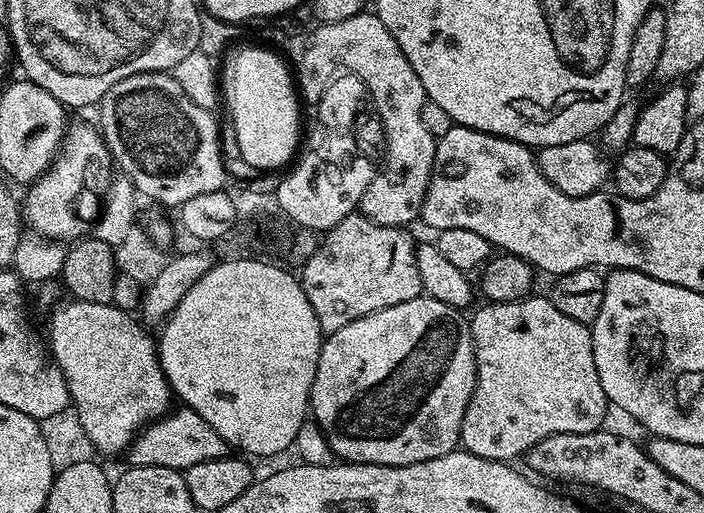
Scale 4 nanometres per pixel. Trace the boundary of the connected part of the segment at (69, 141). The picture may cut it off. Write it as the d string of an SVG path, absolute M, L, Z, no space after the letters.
M69 123L62 149L57 153L56 160L53 161L47 172L38 177L35 184L27 189L28 197L23 197L22 215L27 227L37 235L57 242L75 242L87 237L100 218L102 197L110 183L108 171L113 171L113 168L112 155L108 153L108 148L104 145L104 137L100 135L99 131L93 125L91 128L88 124Z

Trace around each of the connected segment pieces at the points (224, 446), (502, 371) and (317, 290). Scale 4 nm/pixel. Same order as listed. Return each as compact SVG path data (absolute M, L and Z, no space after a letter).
M183 406L145 425L126 448L127 463L131 467L166 466L177 470L198 466L198 462L222 458L229 455L229 452L230 446L222 438L222 434L218 434L218 430L214 430L214 426L210 426L210 422L202 418L202 414Z
M533 294L514 302L506 302L505 304L488 302L483 306L485 308L478 309L473 316L470 316L472 341L476 355L476 385L474 386L474 394L470 398L470 406L466 406L466 414L462 418L460 444L463 451L474 454L478 458L512 462L515 461L515 456L523 457L528 449L533 448L538 442L542 442L542 438L550 438L556 432L558 434L586 434L597 431L601 427L609 403L602 390L602 381L598 378L598 366L594 366L591 327L582 322L574 322L574 318L566 318L566 314L562 314L562 310L558 310L558 306L554 306L547 295Z
M359 211L351 212L342 222L338 222L323 233L316 253L303 261L298 279L306 298L310 298L310 306L314 306L314 314L320 323L320 331L331 334L342 330L342 326L350 326L358 318L366 314L374 314L378 310L386 310L386 306L398 306L398 302L410 302L410 298L421 295L424 291L422 278L418 274L416 261L417 241L407 227L395 228L376 224Z

